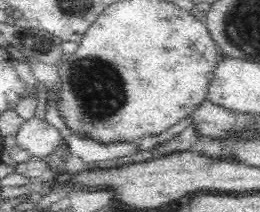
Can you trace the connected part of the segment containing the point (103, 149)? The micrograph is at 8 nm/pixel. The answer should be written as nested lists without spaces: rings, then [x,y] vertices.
[[[46,108],[45,121],[56,127],[67,146],[63,149],[67,156],[76,156],[82,162],[102,162],[102,160],[112,160],[119,157],[130,157],[133,155],[134,144],[114,141],[112,143],[100,143],[83,136],[75,130],[71,130],[65,120],[58,115],[58,110]]]

